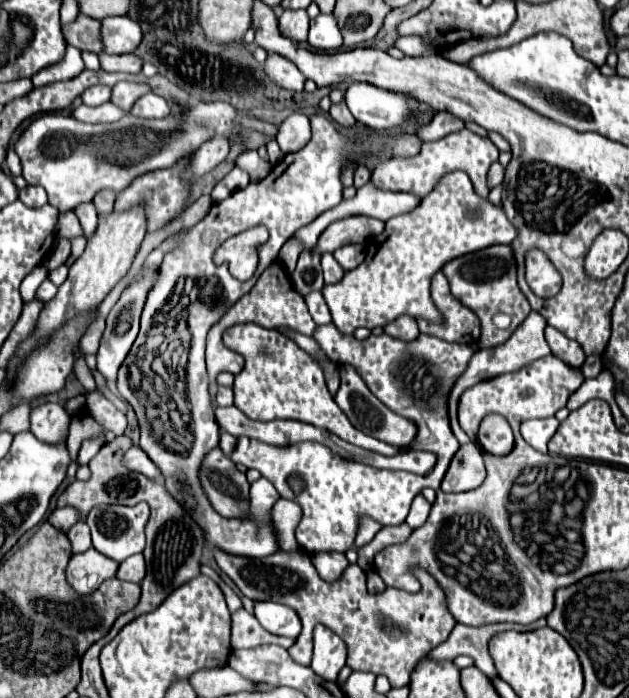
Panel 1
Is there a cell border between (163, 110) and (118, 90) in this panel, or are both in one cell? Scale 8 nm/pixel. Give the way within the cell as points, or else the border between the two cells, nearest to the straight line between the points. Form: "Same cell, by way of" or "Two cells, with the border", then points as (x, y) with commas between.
Two cells, with the border (129, 112), (133, 108), (135, 101), (138, 101), (141, 97), (144, 97), (147, 93), (153, 92)

